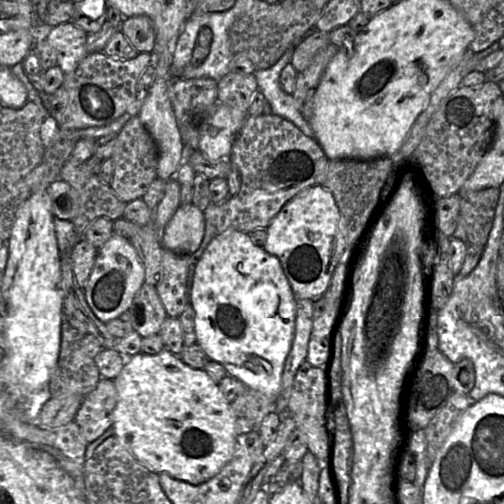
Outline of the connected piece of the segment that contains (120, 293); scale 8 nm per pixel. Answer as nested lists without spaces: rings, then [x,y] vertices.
[[[112,236],[98,249],[92,271],[83,288],[86,302],[94,315],[107,323],[126,312],[144,283],[144,269],[136,250],[124,237]]]

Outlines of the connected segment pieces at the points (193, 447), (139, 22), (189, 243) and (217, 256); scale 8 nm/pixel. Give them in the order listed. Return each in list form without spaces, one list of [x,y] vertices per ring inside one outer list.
[[[164,348],[155,355],[138,353],[126,358],[114,383],[117,390],[112,419],[114,435],[149,471],[167,473],[174,479],[199,485],[218,474],[231,459],[238,437],[235,434],[233,412],[218,384],[204,369],[186,365],[177,355]]]
[[[137,15],[124,18],[120,30],[139,53],[151,53],[154,50],[155,29],[149,16]]]
[[[193,203],[181,204],[161,233],[164,249],[177,254],[193,254],[205,233],[203,211]]]
[[[227,230],[209,242],[196,262],[189,303],[194,311],[196,342],[208,358],[222,364],[229,375],[248,389],[268,398],[276,398],[281,386],[284,362],[293,340],[296,317],[296,297],[279,259],[255,245],[248,233]]]

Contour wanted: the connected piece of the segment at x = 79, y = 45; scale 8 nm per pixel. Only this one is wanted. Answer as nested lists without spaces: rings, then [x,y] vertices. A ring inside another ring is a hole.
[[[71,21],[49,29],[45,39],[55,50],[57,66],[65,75],[73,72],[89,54],[86,48],[87,33]]]

